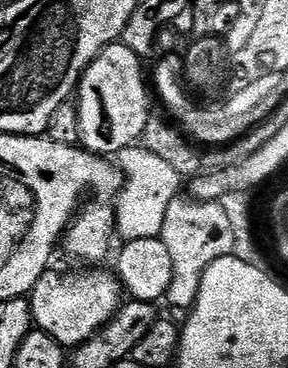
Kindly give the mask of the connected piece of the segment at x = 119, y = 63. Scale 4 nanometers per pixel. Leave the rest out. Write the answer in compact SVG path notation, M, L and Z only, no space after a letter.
M124 42L109 44L85 68L75 93L79 114L80 147L94 156L116 157L125 147L142 139L151 113L149 92L145 89L142 57L136 56Z

